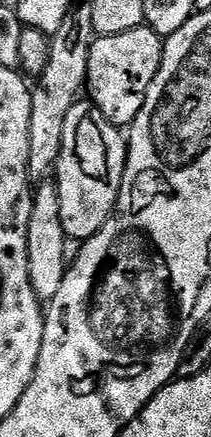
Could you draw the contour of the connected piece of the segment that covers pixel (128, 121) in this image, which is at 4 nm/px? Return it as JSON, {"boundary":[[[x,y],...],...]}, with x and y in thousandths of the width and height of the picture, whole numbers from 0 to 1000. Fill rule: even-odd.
{"boundary":[[[687,57],[640,62],[597,76],[555,80],[479,80],[441,87],[427,130],[417,133],[417,188],[408,192],[412,215],[427,233],[455,243],[545,291],[573,295],[621,293],[626,279],[654,268],[673,240],[692,231],[692,213],[711,213],[711,195],[730,195],[730,176],[758,156],[758,142],[777,128],[777,89],[749,76],[730,76]]]}

